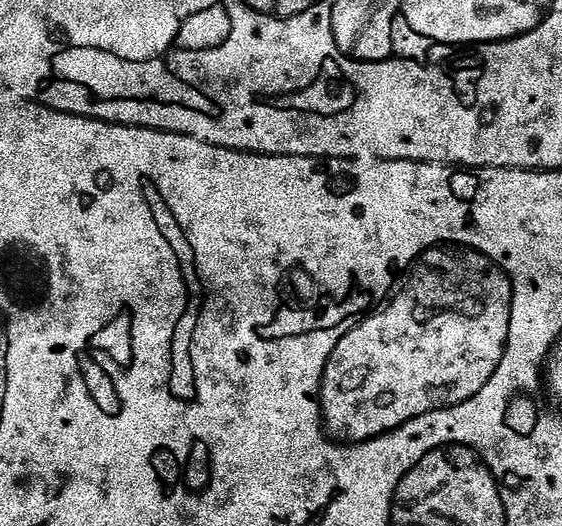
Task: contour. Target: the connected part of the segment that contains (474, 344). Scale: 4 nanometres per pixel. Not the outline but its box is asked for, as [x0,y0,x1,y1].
[308,240,518,448]

